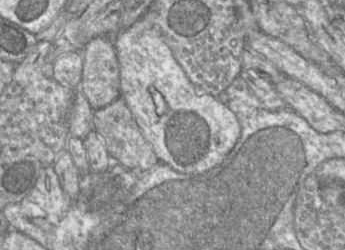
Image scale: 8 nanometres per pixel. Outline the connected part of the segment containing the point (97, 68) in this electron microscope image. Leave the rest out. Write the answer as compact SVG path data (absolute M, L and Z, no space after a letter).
M97 36L82 50L83 70L80 88L91 108L103 108L121 96L120 68L111 36Z

